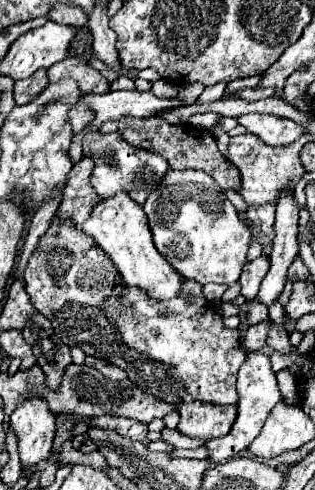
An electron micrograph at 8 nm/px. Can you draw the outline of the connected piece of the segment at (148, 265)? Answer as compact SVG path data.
M121 192L121 194L115 194L113 198L103 198L99 206L91 210L89 218L83 222L81 228L97 240L97 244L105 250L105 254L111 256L113 264L121 272L127 286L143 288L147 290L151 298L157 298L157 300L169 300L179 294L185 280L157 252L151 240L151 230L149 230L145 212L135 200L129 198L129 194Z

